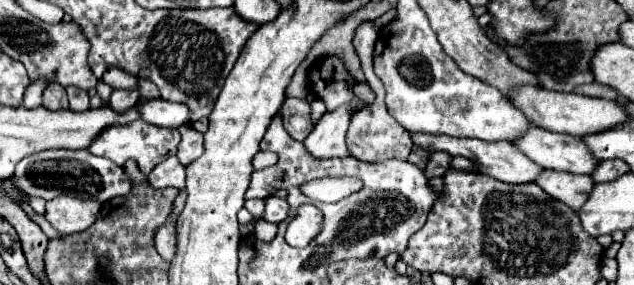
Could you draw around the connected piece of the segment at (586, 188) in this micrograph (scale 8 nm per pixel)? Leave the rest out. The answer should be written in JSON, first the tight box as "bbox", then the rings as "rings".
{"bbox":[535,169,593,209],"rings":[[[541,169],[535,183],[551,197],[567,203],[571,209],[579,209],[583,199],[587,199],[587,193],[591,193],[593,179],[589,175],[575,175],[555,169]]]}

